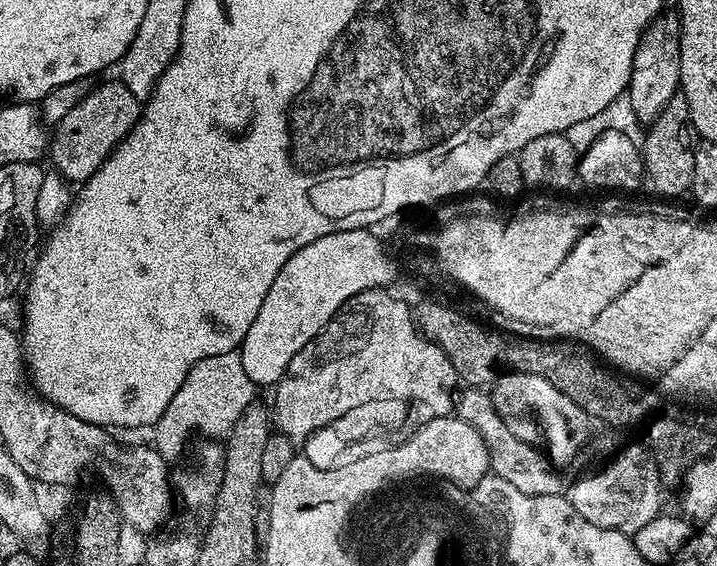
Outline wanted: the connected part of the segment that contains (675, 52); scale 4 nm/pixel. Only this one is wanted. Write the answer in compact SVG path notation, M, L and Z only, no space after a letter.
M662 14L653 20L650 33L645 35L634 52L631 82L628 84L626 93L642 124L650 124L656 120L658 114L665 108L666 102L679 91L681 56L678 37L680 23L677 19L670 20L667 16Z

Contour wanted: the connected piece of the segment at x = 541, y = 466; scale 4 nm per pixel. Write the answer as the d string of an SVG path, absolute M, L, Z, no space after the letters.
M476 386L469 387L464 391L468 392L458 396L458 415L461 420L466 421L470 426L474 426L474 430L478 430L482 442L486 442L488 466L491 475L510 482L510 486L514 486L518 491L527 496L561 495L560 476L556 473L559 471L557 471L552 461L539 448L522 442L517 436L510 434L506 422L492 405L491 395Z

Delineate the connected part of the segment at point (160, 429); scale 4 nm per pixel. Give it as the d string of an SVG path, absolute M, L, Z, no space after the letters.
M239 351L227 352L226 354L210 355L200 359L194 367L188 371L186 380L178 388L178 393L171 398L169 406L153 425L154 441L153 447L164 460L175 462L184 452L190 436L194 432L202 433L203 437L216 438L227 435L234 422L241 416L242 410L255 399L254 391L256 385L247 377L243 369Z

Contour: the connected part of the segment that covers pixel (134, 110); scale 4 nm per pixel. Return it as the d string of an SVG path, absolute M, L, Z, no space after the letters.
M119 79L97 83L55 124L50 136L50 156L52 154L52 164L56 167L53 169L69 182L88 180L102 166L102 162L108 160L108 155L128 139L130 130L140 120L141 111L141 101L136 100Z

